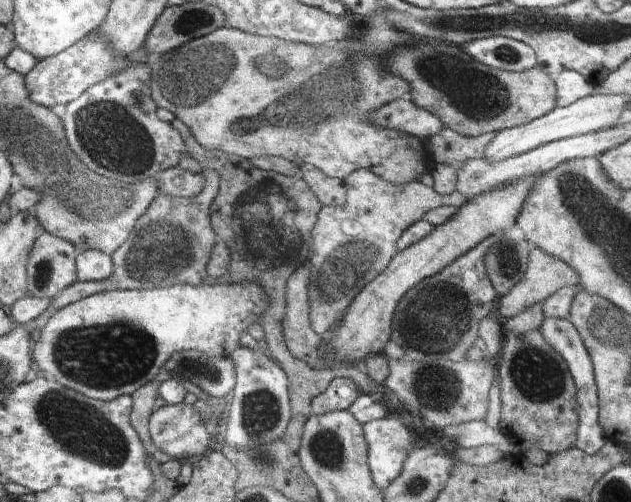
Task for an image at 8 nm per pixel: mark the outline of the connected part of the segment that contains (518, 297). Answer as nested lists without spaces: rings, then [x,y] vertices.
[[[534,247],[529,252],[528,266],[522,280],[511,288],[509,293],[498,298],[501,318],[504,322],[526,307],[534,303],[542,303],[552,293],[555,293],[555,290],[559,291],[562,287],[574,287],[579,283],[579,274],[570,265],[567,265],[567,262]]]

